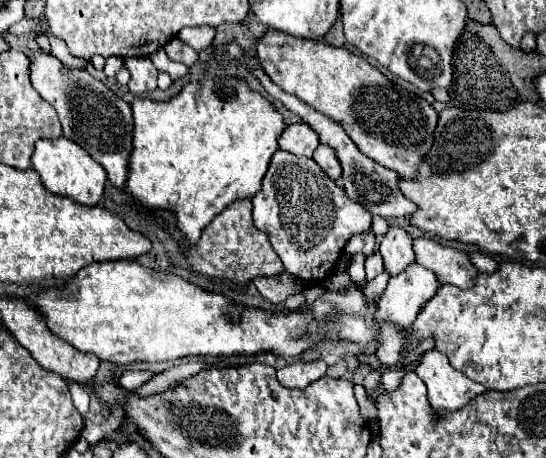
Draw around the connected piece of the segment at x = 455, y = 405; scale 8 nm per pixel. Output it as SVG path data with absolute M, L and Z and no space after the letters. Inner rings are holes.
M428 350L424 354L422 364L416 368L416 374L426 384L428 402L436 414L460 410L470 400L486 392L486 386L454 370L448 358L438 350Z

